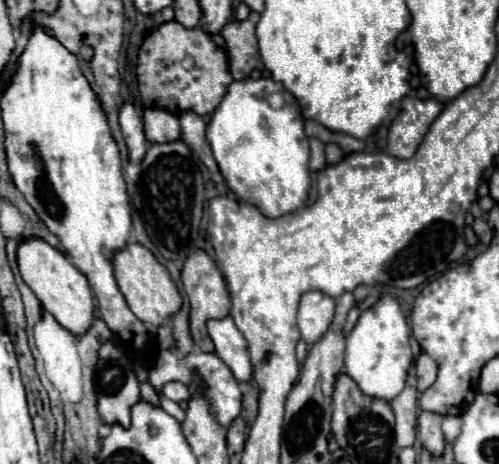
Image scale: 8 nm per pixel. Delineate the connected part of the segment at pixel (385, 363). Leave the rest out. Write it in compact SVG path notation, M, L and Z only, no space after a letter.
M383 293L373 307L365 309L359 315L357 325L347 337L345 373L351 379L355 379L355 383L361 387L365 395L383 397L387 401L395 399L405 387L405 377L411 365L409 337L411 329L399 303L389 293Z

